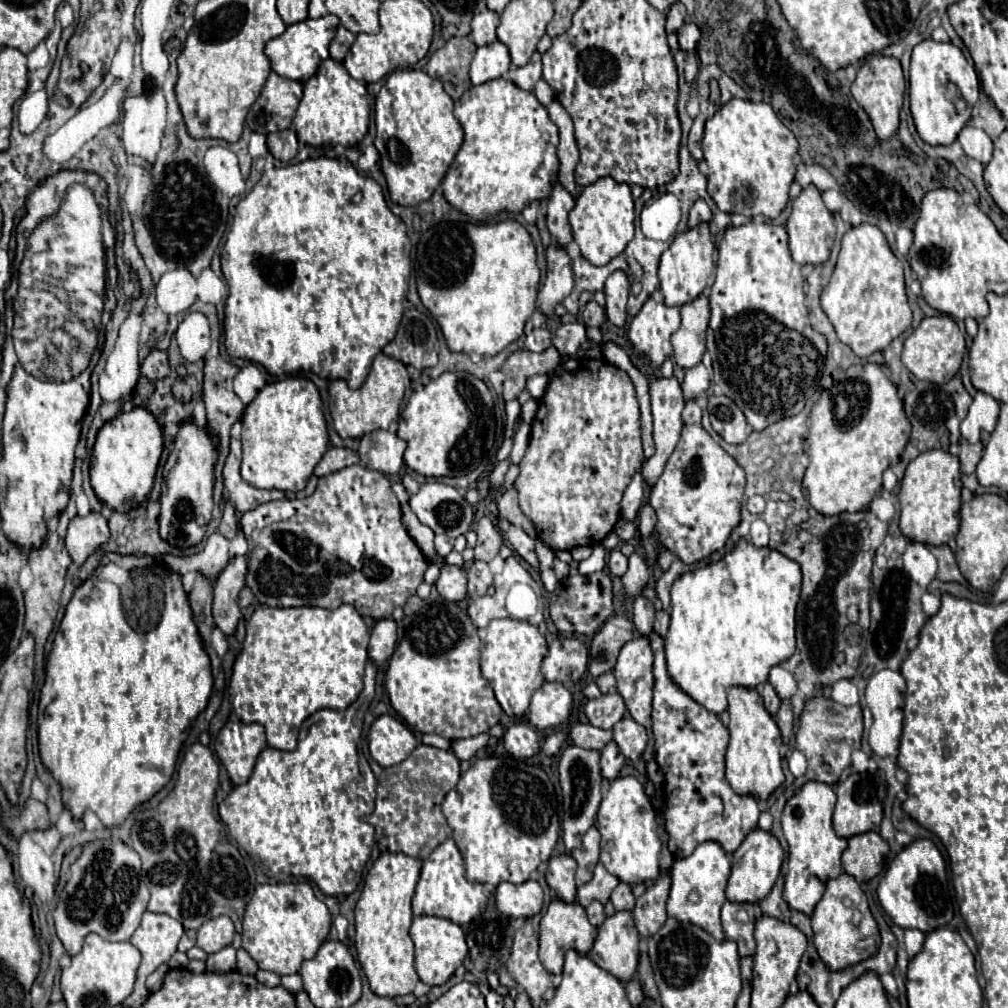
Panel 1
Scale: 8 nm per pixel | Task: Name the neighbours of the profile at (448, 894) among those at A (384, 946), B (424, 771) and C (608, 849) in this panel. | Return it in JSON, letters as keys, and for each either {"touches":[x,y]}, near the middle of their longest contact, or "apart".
{"A":{"touches":[414,888]},"B":{"touches":[434,848]},"C":"apart"}

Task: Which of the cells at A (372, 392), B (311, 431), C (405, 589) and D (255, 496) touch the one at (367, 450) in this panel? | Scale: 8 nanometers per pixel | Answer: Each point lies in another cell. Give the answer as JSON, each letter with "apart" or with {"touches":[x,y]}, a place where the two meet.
{"A":{"touches":[375,430]},"B":"apart","C":{"touches":[375,470]},"D":"apart"}

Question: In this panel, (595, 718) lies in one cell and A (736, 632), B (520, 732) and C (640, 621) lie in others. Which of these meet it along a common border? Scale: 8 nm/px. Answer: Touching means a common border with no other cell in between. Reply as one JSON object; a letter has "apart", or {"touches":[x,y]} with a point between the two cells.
{"A":"apart","B":"apart","C":"apart"}

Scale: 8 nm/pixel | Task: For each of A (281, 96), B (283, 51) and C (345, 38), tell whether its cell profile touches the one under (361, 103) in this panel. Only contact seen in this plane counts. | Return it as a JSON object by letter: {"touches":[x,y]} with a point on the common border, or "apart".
{"A":{"touches":[300,100]},"B":{"touches":[317,70]},"C":{"touches":[336,60]}}

